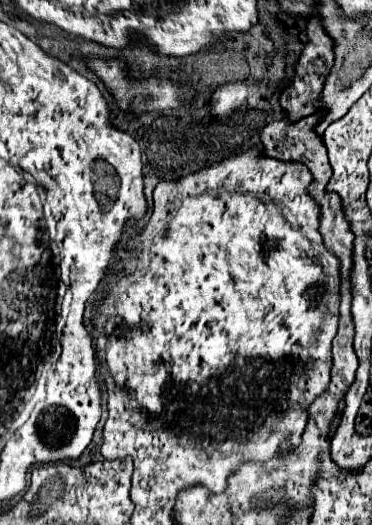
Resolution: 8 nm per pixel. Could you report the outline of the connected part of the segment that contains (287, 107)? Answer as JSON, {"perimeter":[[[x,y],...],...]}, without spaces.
{"perimeter":[[[312,17],[306,23],[306,35],[308,35],[308,43],[300,53],[298,63],[294,65],[294,79],[290,83],[290,87],[286,87],[280,95],[280,107],[282,111],[288,115],[288,121],[298,121],[300,117],[312,115],[314,113],[314,99],[320,95],[322,91],[322,83],[334,63],[334,53],[332,53],[332,39],[322,31],[318,17]]]}

